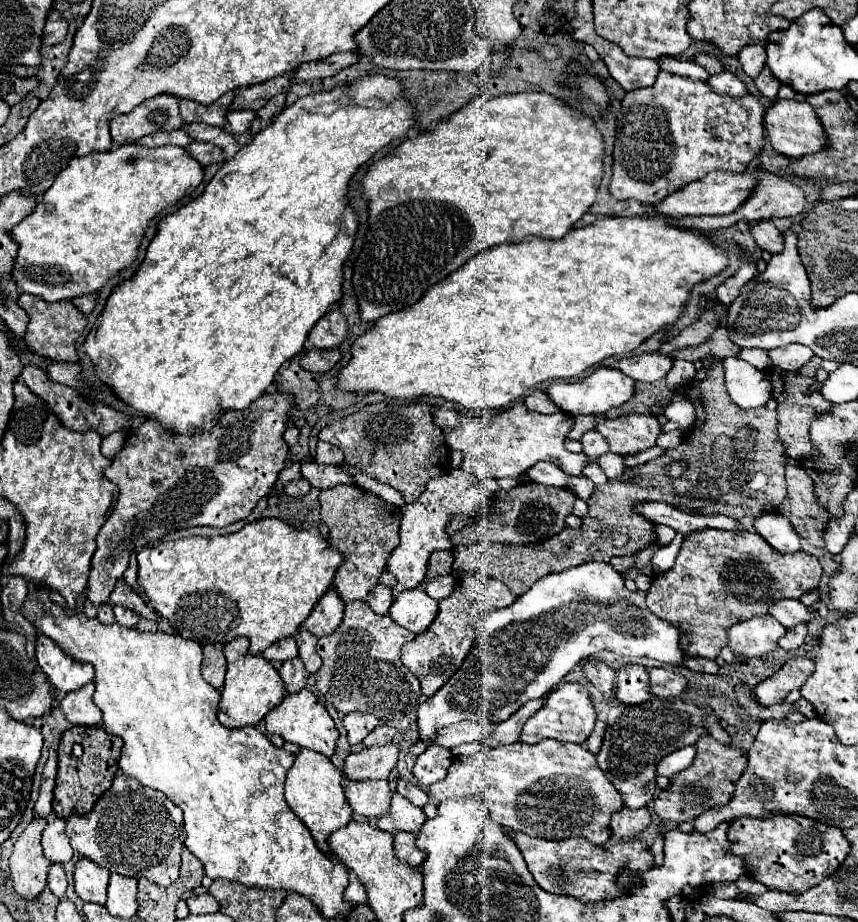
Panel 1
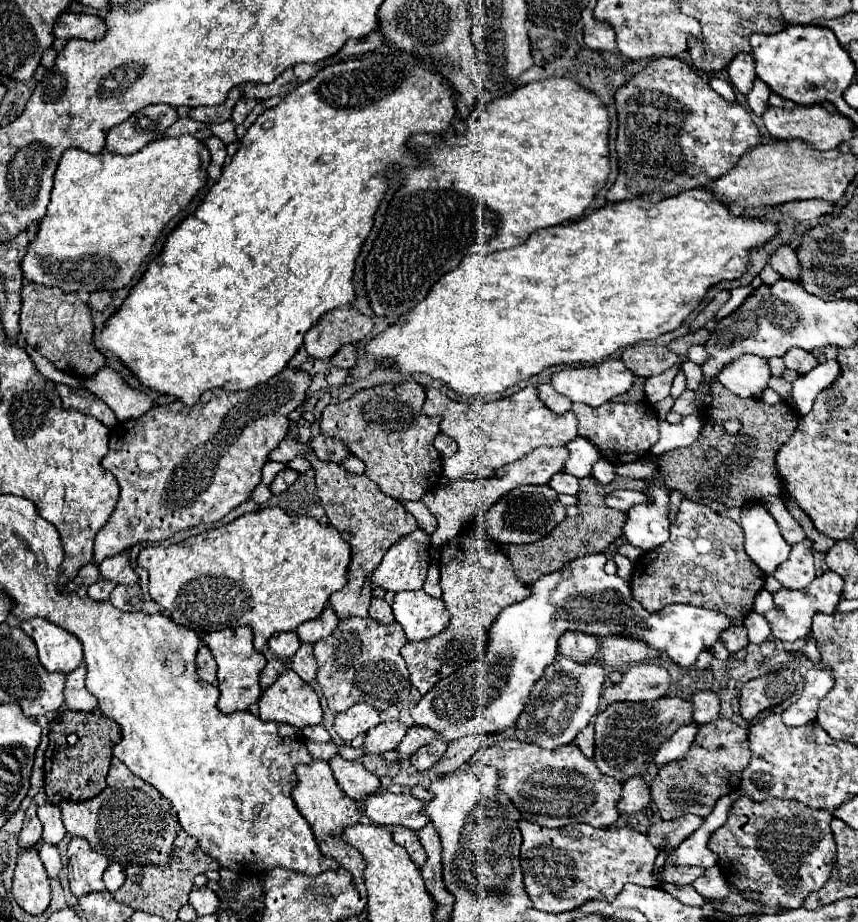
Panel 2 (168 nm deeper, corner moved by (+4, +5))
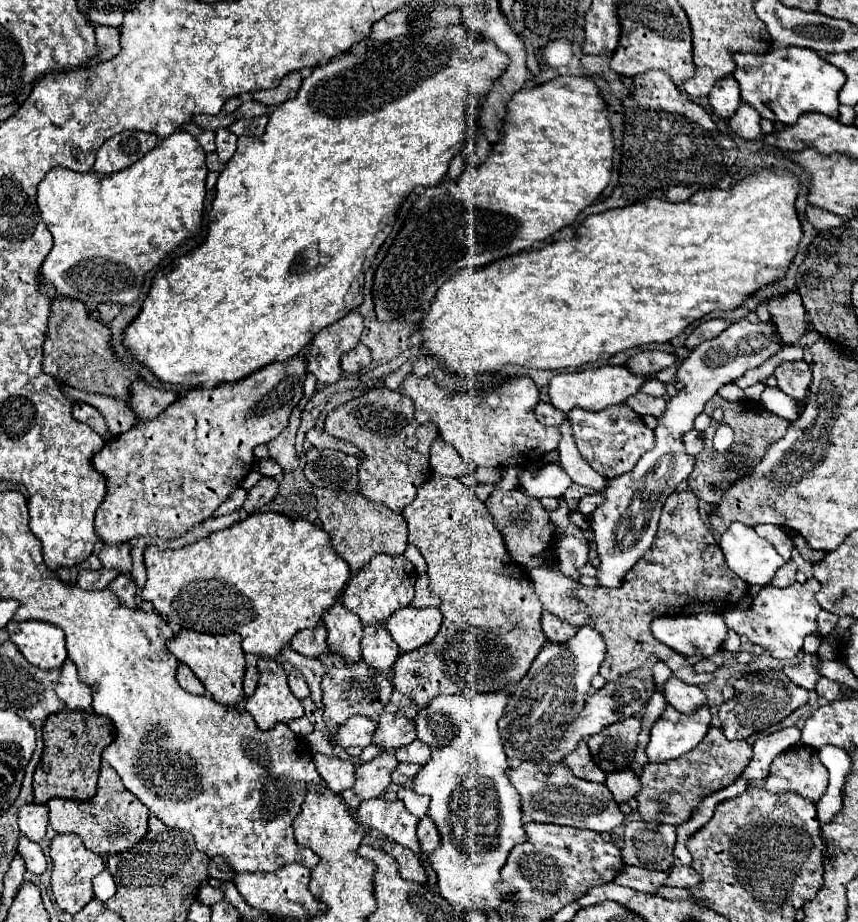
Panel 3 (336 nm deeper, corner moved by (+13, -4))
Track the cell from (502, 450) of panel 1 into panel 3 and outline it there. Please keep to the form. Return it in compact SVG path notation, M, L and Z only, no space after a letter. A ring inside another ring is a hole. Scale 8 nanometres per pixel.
M409 375L399 389L415 403L415 419L419 423L435 423L439 437L455 447L465 463L475 467L507 467L517 463L539 461L545 453L555 451L561 441L557 427L545 427L535 417L539 389L521 375L489 391L441 391L433 379Z

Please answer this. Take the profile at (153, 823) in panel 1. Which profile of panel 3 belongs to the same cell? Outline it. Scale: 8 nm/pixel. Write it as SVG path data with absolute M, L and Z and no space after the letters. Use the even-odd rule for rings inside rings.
M107 763L101 765L97 795L91 801L75 803L69 799L51 799L47 807L49 807L49 823L59 835L67 835L67 833L79 835L85 847L99 857L123 853L135 847L135 843L139 843L139 839L147 835L149 809L135 795L131 795L131 791L125 789L115 769Z

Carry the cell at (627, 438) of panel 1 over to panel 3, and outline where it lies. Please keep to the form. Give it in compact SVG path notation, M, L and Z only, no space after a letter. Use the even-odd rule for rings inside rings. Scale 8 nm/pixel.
M625 403L611 405L603 411L571 409L567 419L571 423L575 445L581 453L581 457L605 479L631 471L637 465L637 461L641 459L641 455L645 455L647 451L651 451L651 447L655 447L653 431L643 423L641 415L637 415Z

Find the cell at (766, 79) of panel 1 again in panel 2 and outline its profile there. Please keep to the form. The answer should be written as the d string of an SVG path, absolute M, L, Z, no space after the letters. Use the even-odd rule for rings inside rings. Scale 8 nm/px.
M756 78L756 80L754 80L754 88L752 88L750 94L746 96L750 110L752 110L756 116L762 116L764 110L768 108L768 96L770 96L768 86L764 86L764 82L760 82L760 80Z

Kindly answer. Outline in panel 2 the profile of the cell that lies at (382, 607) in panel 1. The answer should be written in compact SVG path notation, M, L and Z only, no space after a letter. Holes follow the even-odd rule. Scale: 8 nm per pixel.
M372 598L372 602L370 602L370 618L376 620L378 624L392 624L394 622L392 608L382 598Z

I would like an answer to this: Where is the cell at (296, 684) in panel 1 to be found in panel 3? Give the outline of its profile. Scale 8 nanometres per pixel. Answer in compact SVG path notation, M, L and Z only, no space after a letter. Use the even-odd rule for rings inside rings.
M247 667L245 679L243 679L243 693L245 693L245 699L253 695L257 683L259 683L259 671L257 671L255 667Z

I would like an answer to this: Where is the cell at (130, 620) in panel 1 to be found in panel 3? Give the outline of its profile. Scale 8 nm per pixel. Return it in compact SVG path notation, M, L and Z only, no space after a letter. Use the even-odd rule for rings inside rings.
M119 575L115 581L109 583L109 589L115 593L115 597L119 599L119 603L123 607L129 607L129 609L135 609L137 603L135 603L135 583L131 581L129 575Z

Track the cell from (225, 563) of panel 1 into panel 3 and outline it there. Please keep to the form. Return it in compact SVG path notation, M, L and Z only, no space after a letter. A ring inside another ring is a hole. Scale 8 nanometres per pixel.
M253 513L249 515L245 521L239 521L223 531L217 531L217 533L211 533L207 539L201 539L189 547L183 547L183 549L177 549L177 551L161 551L157 547L147 547L145 549L145 567L147 567L147 583L141 591L141 597L143 601L149 601L153 603L155 611L165 617L167 621L179 625L181 629L191 629L191 631L199 631L199 633L211 633L211 635L223 635L223 633L239 633L243 637L243 651L245 653L253 653L257 657L263 657L263 659L273 659L279 649L283 645L289 645L291 637L297 633L297 631L303 631L303 629L313 629L323 611L333 605L335 597L343 591L345 583L349 581L351 577L351 571L349 571L349 563L339 557L333 549L331 549L331 543L329 543L329 535L317 527L315 523L309 523L309 521L303 521L303 519L297 519L297 521L291 521L287 519L285 515L279 515L279 513Z

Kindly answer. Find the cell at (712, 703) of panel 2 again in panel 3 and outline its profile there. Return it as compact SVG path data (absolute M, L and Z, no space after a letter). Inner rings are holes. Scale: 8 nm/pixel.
M673 675L667 679L665 697L667 697L667 703L677 711L681 711L683 715L691 715L699 711L699 707L707 705L707 695L697 685L687 685Z

